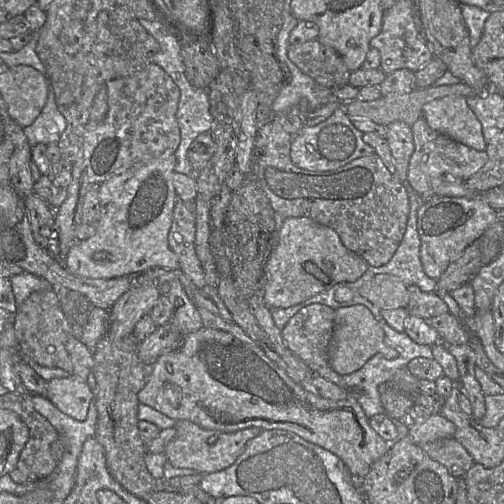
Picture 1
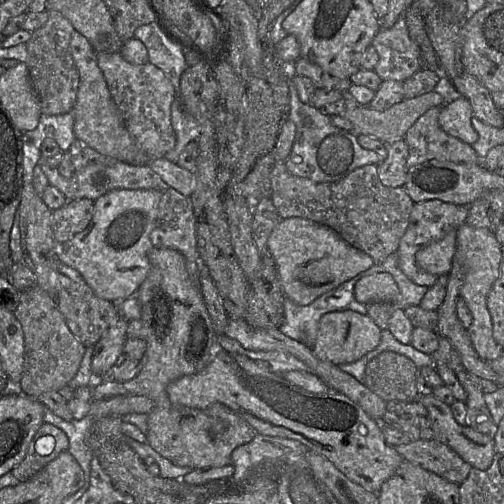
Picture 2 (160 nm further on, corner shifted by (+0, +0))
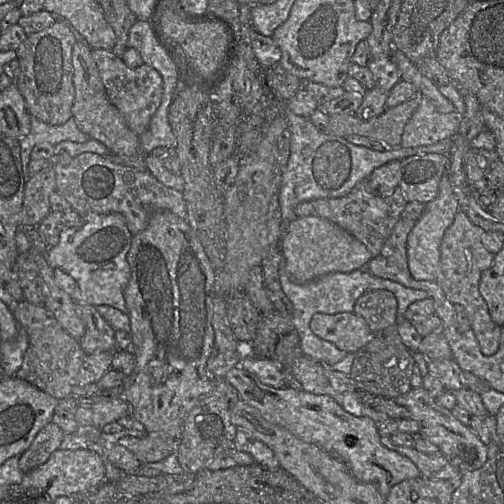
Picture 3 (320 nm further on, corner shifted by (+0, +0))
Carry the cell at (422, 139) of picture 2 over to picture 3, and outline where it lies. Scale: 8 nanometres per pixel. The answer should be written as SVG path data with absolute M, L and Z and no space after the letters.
M420 95L419 106L404 128L400 147L415 148L454 139L461 119L457 112L439 112L433 101Z

